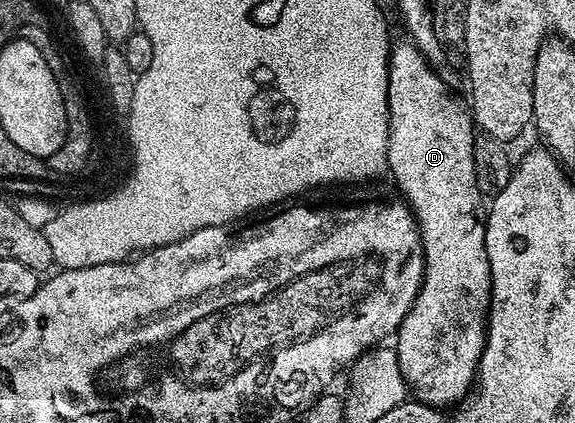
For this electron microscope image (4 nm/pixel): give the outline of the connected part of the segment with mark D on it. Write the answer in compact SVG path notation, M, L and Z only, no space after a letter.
M395 43L390 50L390 77L388 78L388 106L390 107L390 126L388 129L388 154L386 162L389 175L394 175L398 188L402 191L401 199L405 201L411 212L414 213L414 220L418 223L418 239L422 241L422 262L420 269L422 285L418 292L413 293L412 303L408 314L400 322L396 333L398 340L398 352L396 351L397 372L402 375L402 383L411 393L414 392L419 401L427 406L446 406L442 404L457 405L463 399L466 391L471 391L476 380L478 363L482 357L482 347L486 344L486 330L488 327L488 313L490 310L490 263L488 262L488 250L486 249L486 225L483 217L478 216L478 203L480 197L476 186L476 162L474 161L474 138L476 125L474 117L467 105L462 104L446 89L446 84L433 72L431 65L425 56L414 47L413 43Z

